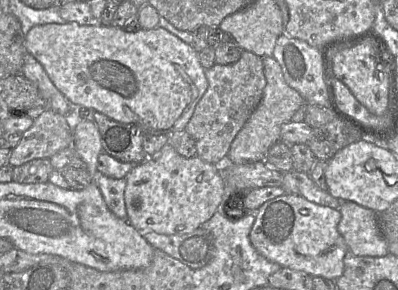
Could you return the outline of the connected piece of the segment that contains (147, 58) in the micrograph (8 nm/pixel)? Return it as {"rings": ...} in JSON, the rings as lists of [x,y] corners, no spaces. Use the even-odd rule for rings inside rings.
{"rings":[[[98,22],[90,25],[48,23],[29,30],[25,46],[73,108],[87,107],[115,121],[136,124],[143,133],[170,134],[183,130],[208,88],[206,69],[200,63],[198,52],[162,27],[127,32],[121,27],[104,26]]]}

